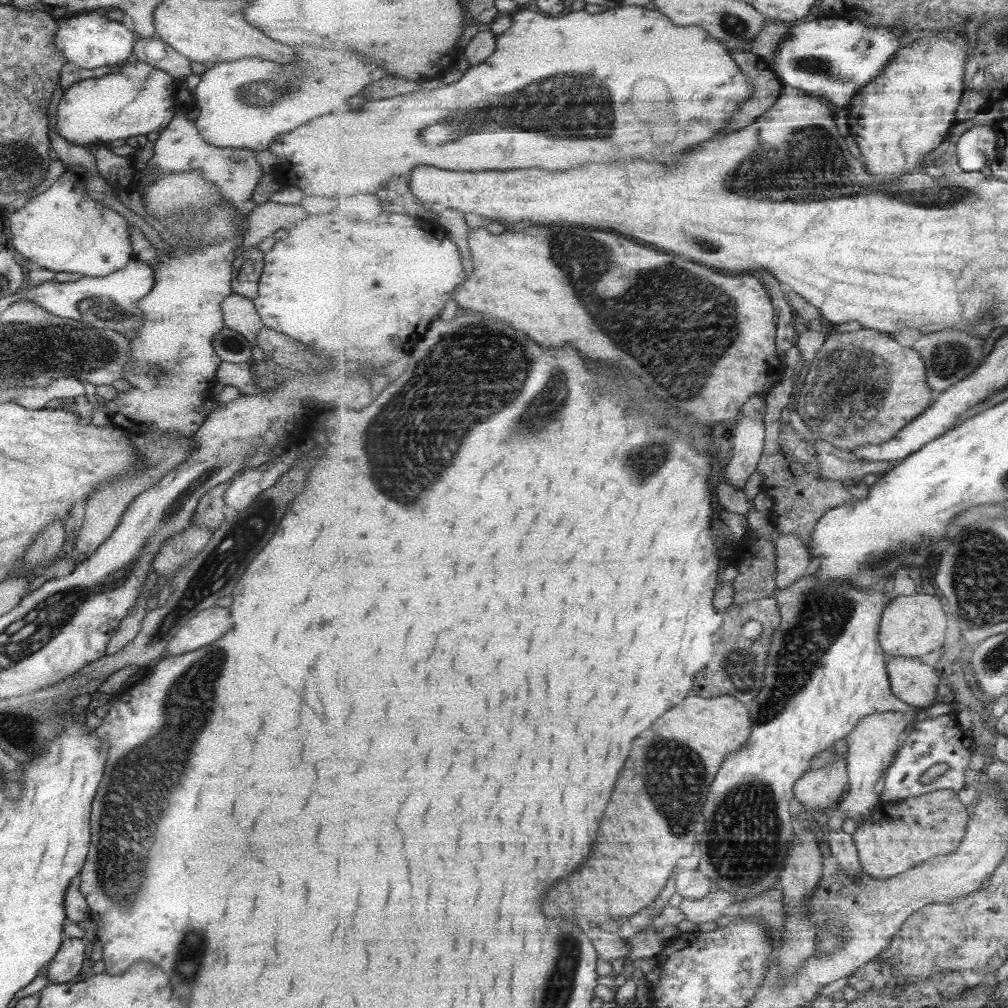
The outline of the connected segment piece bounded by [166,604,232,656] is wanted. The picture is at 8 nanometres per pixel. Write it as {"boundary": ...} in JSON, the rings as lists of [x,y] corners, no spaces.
{"boundary":[[[213,604],[179,627],[167,643],[166,656],[185,654],[207,646],[221,638],[231,626],[230,610]]]}

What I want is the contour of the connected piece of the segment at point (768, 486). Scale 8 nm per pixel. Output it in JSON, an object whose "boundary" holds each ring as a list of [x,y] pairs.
{"boundary":[[[780,420],[780,432],[778,438],[778,450],[770,456],[762,457],[758,464],[758,472],[762,474],[763,483],[762,490],[765,490],[771,498],[773,498],[773,509],[771,513],[775,515],[775,526],[783,533],[795,533],[800,536],[804,542],[807,552],[811,552],[812,532],[817,526],[817,522],[837,506],[845,506],[857,500],[851,495],[851,492],[843,485],[845,480],[829,480],[822,478],[819,472],[818,463],[818,447],[813,441],[812,437],[799,433],[801,440],[811,443],[816,448],[816,458],[811,462],[803,464],[790,450],[786,440],[782,437],[784,435],[784,420]]]}

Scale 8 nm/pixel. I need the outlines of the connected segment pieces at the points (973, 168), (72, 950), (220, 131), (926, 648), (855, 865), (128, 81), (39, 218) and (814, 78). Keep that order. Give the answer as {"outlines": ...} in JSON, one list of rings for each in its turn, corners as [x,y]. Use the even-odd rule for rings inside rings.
{"outlines":[[[[972,126],[958,141],[958,161],[965,172],[987,171],[997,154],[998,136],[992,126]]],[[[65,936],[55,956],[48,962],[47,981],[51,983],[65,983],[75,981],[81,970],[83,958],[88,954],[84,946],[84,939]]],[[[299,46],[295,54],[299,54],[295,66],[249,57],[215,63],[206,69],[191,91],[191,108],[199,112],[194,124],[203,140],[218,148],[267,151],[268,144],[277,136],[307,120],[333,110],[349,110],[349,96],[359,98],[359,92],[367,84],[383,78],[383,70],[375,64],[367,66],[363,54],[355,54],[355,50],[315,50],[315,46]]],[[[914,593],[895,596],[882,614],[878,637],[883,650],[887,655],[911,656],[913,658],[935,653],[945,644],[947,613],[943,598],[938,594]]],[[[834,829],[829,830],[826,836],[831,848],[831,854],[838,859],[840,869],[859,876],[863,872],[863,865],[860,861],[860,854],[853,834],[843,832],[842,829]]],[[[139,61],[134,65],[126,63],[117,74],[107,73],[101,78],[75,82],[62,92],[55,106],[53,132],[78,146],[158,133],[177,111],[174,94],[179,83],[163,70]]],[[[68,164],[43,192],[31,197],[21,209],[11,211],[10,246],[45,270],[71,272],[81,276],[107,276],[134,258],[127,224],[99,202],[83,198],[84,170]]],[[[819,16],[811,22],[788,26],[784,40],[774,54],[774,64],[767,65],[785,85],[825,98],[830,106],[843,108],[843,114],[846,114],[847,106],[859,89],[875,81],[887,69],[897,51],[907,43],[904,36],[889,29],[853,18]]]]}

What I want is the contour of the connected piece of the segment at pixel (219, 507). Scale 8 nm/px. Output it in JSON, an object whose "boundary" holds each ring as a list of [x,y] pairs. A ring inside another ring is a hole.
{"boundary":[[[233,476],[227,479],[225,482],[215,486],[209,490],[206,494],[203,494],[202,498],[199,498],[199,502],[195,507],[195,512],[192,515],[190,524],[194,526],[206,526],[208,530],[214,531],[223,521],[223,493],[227,486],[231,485]]]}

